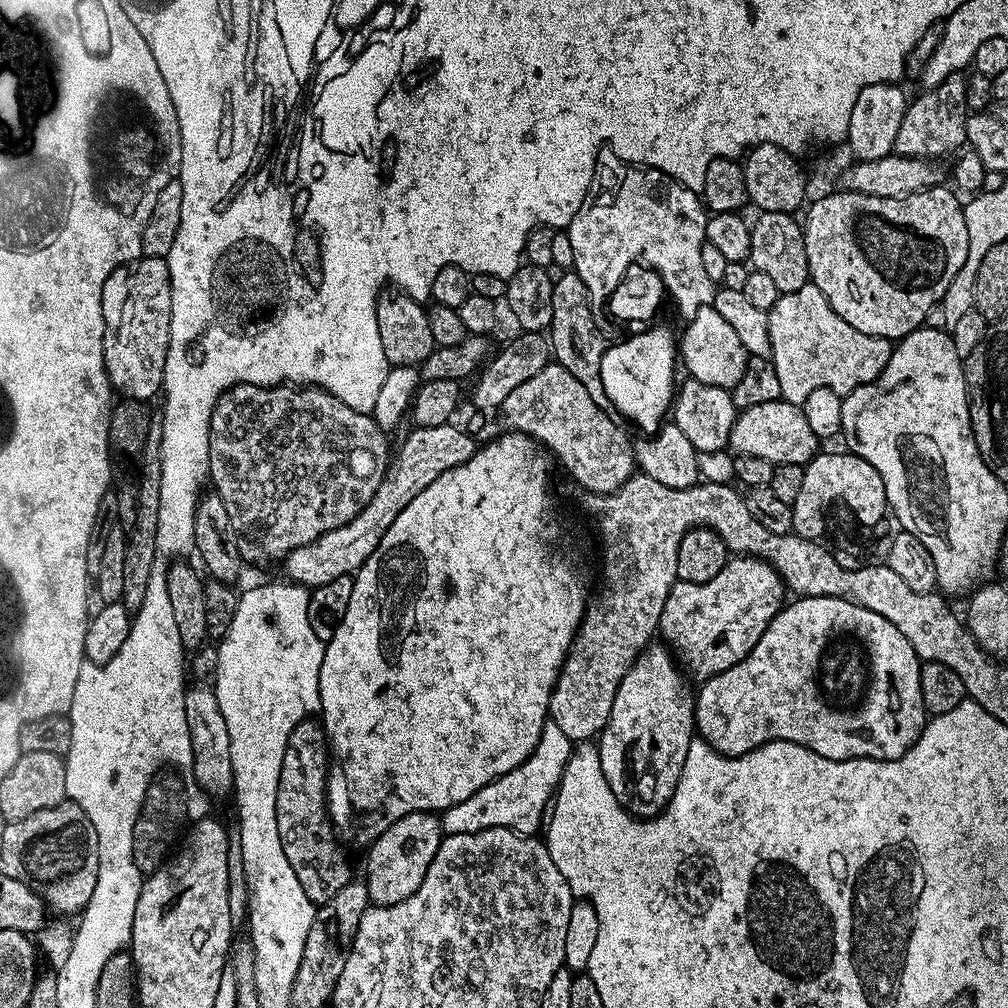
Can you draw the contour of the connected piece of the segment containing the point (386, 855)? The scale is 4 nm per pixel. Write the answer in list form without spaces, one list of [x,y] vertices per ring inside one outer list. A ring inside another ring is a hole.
[[[430,812],[406,814],[398,818],[394,826],[390,826],[383,834],[377,836],[367,849],[369,852],[366,883],[369,901],[373,905],[383,906],[397,904],[410,898],[410,894],[414,894],[414,890],[422,886],[426,870],[430,870],[430,862],[434,862],[434,854],[441,839],[440,816]]]

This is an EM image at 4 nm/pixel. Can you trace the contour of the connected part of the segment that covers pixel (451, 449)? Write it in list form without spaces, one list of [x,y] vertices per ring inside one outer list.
[[[449,422],[442,426],[413,427],[412,433],[405,438],[400,449],[397,452],[395,449],[388,465],[388,471],[385,472],[378,490],[374,490],[374,498],[370,498],[368,505],[354,519],[346,522],[346,526],[338,526],[338,530],[330,530],[314,542],[296,548],[289,556],[284,557],[282,567],[284,567],[285,574],[288,575],[285,577],[293,584],[303,584],[305,588],[311,590],[326,582],[334,582],[334,578],[355,574],[364,565],[366,558],[370,558],[370,554],[374,554],[374,550],[378,546],[378,542],[382,542],[386,530],[390,530],[390,526],[394,526],[394,518],[398,518],[398,514],[402,514],[402,510],[406,510],[406,506],[410,506],[410,502],[414,502],[414,498],[418,498],[418,494],[422,494],[422,490],[426,490],[426,486],[430,486],[430,482],[434,482],[434,478],[438,478],[443,472],[454,466],[462,466],[462,462],[466,462],[476,453],[477,441],[472,441],[462,429],[455,428],[454,425],[455,423]]]

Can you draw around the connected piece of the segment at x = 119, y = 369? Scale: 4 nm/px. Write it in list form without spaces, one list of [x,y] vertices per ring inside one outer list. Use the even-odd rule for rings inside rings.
[[[144,256],[106,278],[102,290],[104,368],[121,397],[152,402],[155,396],[157,399],[161,395],[170,346],[171,305],[170,270],[165,257]]]

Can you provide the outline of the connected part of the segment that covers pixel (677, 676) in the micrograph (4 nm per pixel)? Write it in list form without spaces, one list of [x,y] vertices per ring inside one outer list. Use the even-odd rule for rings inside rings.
[[[659,643],[649,644],[634,666],[626,670],[626,678],[622,678],[618,694],[614,694],[610,718],[598,737],[600,765],[608,790],[637,818],[655,818],[668,805],[696,732],[693,685],[673,653]]]

